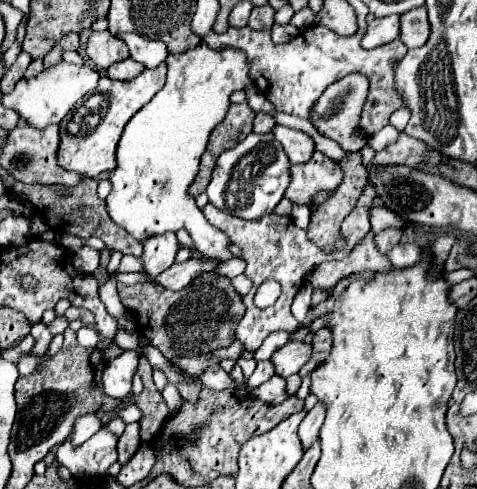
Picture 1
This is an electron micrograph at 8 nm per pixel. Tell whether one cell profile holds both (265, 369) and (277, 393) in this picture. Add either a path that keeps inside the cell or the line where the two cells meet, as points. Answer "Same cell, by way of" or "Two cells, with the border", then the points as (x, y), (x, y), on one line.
Two cells, with the border (248, 391), (254, 390), (254, 388), (257, 388), (258, 386), (260, 386), (260, 384), (267, 382), (273, 375), (275, 375)

